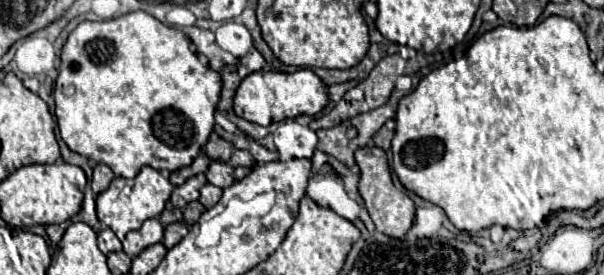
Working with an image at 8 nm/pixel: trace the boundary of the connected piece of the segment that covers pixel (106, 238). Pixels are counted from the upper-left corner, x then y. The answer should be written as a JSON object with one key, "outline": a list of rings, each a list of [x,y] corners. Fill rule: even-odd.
{"outline":[[[106,228],[98,233],[97,242],[99,249],[105,254],[123,249],[121,241],[117,238],[114,232]]]}

